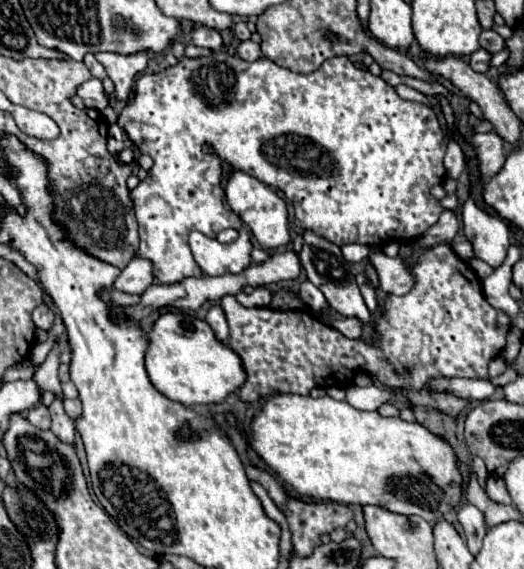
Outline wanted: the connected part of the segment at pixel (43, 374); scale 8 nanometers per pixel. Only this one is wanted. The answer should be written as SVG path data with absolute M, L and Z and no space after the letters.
M59 338L56 339L44 363L35 367L32 377L36 379L36 383L38 383L40 387L44 387L44 391L50 391L56 399L64 399L58 378L58 368L60 365L60 356L62 352L67 350L70 350L70 347L66 342L63 342Z

